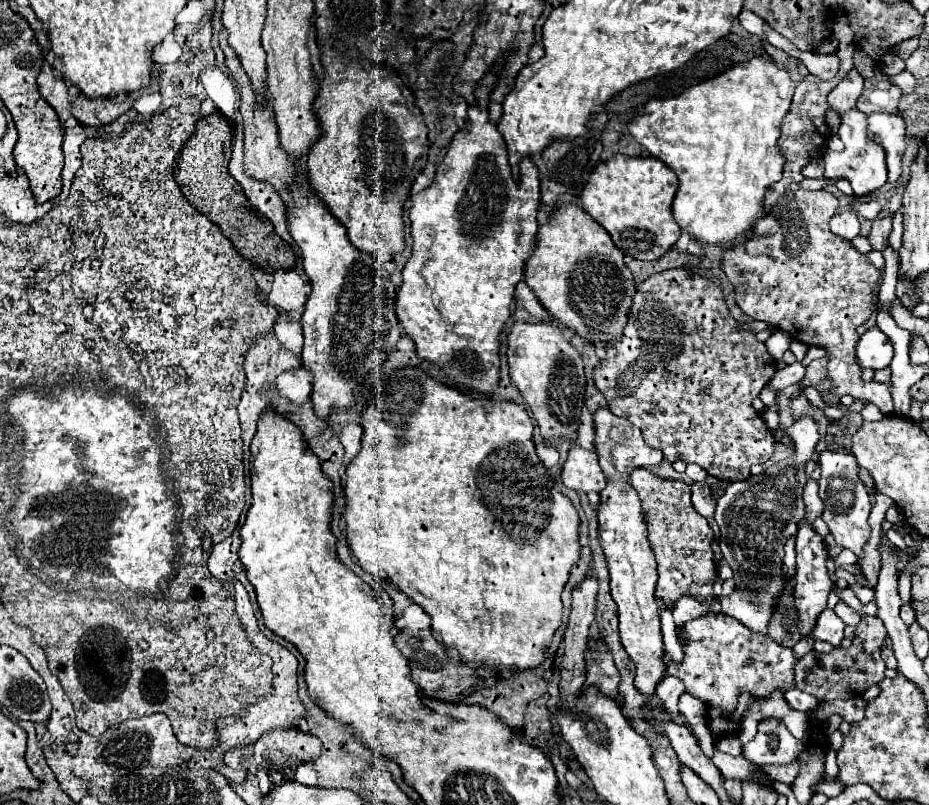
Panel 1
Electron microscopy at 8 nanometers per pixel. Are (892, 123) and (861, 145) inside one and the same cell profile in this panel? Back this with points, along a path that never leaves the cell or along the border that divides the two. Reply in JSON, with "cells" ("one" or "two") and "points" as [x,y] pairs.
{"cells":"two","points":[[867,114],[867,136],[871,140],[876,141],[885,151],[888,181]]}

